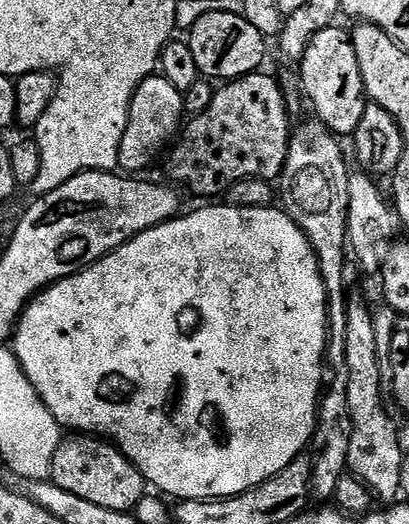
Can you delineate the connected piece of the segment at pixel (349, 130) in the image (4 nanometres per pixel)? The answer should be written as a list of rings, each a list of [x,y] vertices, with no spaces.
[[[339,26],[321,30],[309,42],[298,68],[299,76],[303,79],[302,95],[307,100],[311,99],[318,120],[336,137],[354,137],[361,122],[361,114],[365,114],[369,101],[363,90],[361,66],[357,66],[357,54],[353,50],[350,35],[346,31],[342,32]]]

